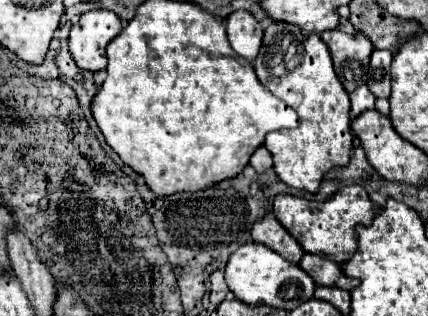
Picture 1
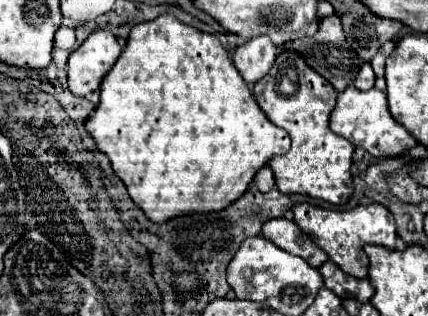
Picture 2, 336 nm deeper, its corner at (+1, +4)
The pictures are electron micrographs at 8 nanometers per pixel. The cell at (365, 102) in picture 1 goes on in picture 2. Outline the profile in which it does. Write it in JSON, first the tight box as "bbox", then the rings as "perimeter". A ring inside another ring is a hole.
{"bbox":[353,62,375,90],"perimeter":[[[365,62],[365,64],[361,66],[361,70],[359,70],[359,74],[357,74],[357,78],[355,78],[353,86],[355,86],[355,88],[359,88],[359,90],[371,90],[371,88],[373,88],[373,84],[375,84],[373,68],[371,68],[371,64],[369,64],[369,62]]]}

